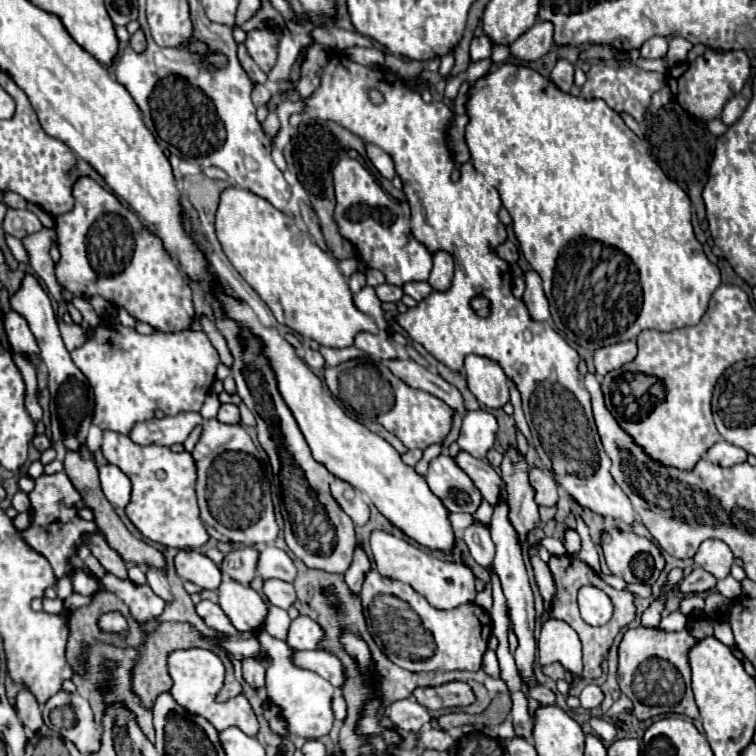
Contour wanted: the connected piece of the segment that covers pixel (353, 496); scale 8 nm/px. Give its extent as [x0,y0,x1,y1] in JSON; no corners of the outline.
[332,478,370,526]

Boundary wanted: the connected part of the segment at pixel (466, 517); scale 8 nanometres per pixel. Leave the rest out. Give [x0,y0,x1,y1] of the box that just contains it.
[448,512,472,528]

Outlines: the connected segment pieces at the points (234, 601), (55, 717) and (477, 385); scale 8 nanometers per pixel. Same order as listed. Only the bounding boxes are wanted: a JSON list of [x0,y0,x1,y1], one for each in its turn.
[[218,576,268,634],[42,690,100,754],[464,356,508,408]]

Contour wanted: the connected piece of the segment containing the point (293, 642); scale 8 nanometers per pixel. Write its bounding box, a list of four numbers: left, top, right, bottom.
[286,616,326,650]

